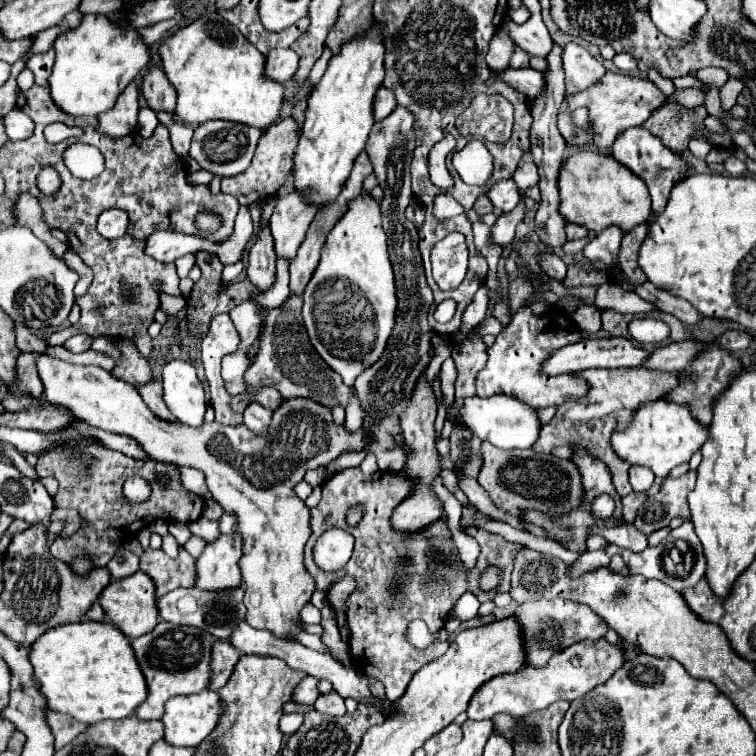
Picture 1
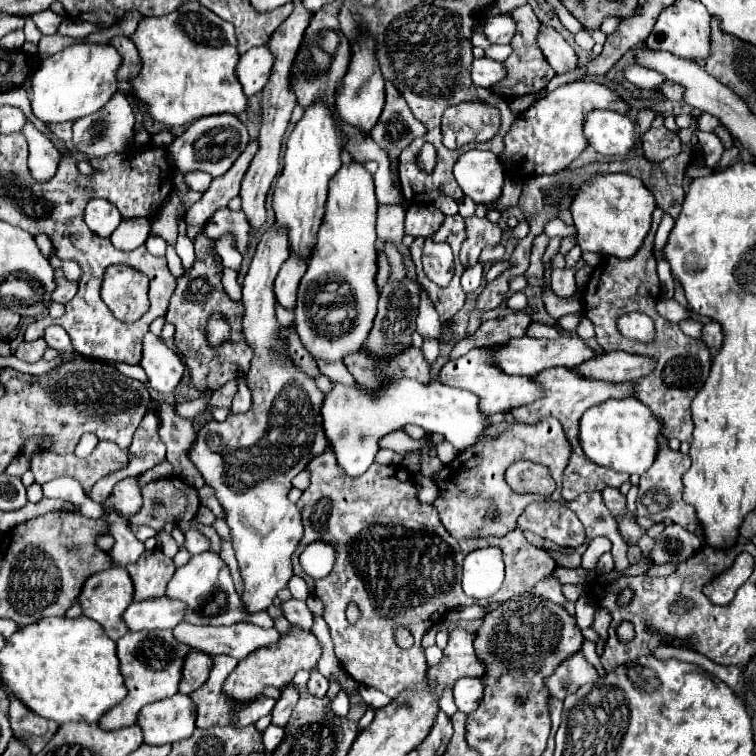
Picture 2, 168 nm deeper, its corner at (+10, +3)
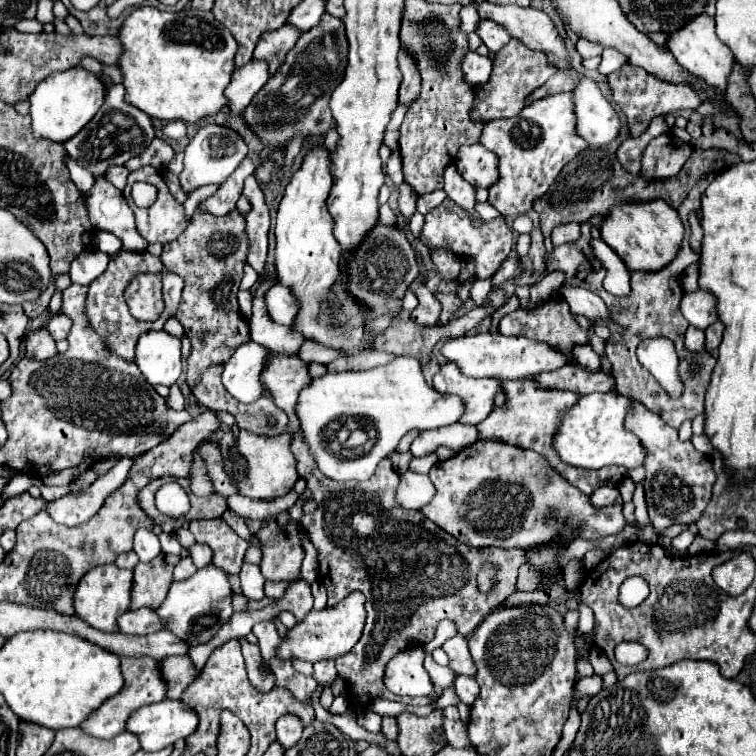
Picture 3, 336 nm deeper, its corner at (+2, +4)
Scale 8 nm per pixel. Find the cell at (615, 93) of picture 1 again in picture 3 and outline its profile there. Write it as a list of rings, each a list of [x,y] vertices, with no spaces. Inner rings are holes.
[[[556,93],[524,107],[520,115],[510,119],[496,119],[486,125],[480,143],[494,151],[500,159],[500,179],[488,189],[490,205],[504,217],[524,215],[532,209],[536,197],[542,197],[560,169],[578,153],[588,149],[584,139],[576,133],[576,113],[572,93]]]

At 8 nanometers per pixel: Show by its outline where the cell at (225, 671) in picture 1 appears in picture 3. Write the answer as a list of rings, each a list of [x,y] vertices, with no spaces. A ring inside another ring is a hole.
[[[188,655],[164,657],[160,665],[162,665],[162,675],[170,685],[168,699],[180,699],[186,687],[200,677],[200,669],[196,669],[194,661]]]

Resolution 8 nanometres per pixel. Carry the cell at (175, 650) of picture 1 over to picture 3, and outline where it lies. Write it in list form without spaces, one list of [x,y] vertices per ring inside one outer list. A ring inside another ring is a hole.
[[[120,657],[120,665],[122,665],[122,675],[124,675],[124,687],[120,689],[120,693],[110,697],[110,701],[106,701],[104,705],[100,705],[94,711],[94,717],[90,717],[90,721],[80,725],[86,733],[92,733],[94,737],[100,737],[100,739],[112,739],[118,733],[122,733],[126,729],[130,715],[136,709],[164,701],[166,693],[168,693],[168,685],[162,677],[158,659],[154,659],[154,657]]]

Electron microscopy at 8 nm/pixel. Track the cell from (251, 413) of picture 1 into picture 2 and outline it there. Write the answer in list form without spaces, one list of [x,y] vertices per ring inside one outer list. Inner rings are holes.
[[[238,376],[238,378],[236,378],[236,384],[238,384],[238,392],[236,392],[234,400],[232,400],[232,408],[230,408],[230,410],[232,410],[232,414],[246,412],[246,410],[250,410],[250,406],[252,406],[250,390],[248,390],[248,386],[246,386],[244,376]]]

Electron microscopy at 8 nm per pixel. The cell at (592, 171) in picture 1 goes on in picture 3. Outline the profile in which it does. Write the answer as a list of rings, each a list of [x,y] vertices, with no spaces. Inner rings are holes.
[[[644,201],[644,203],[618,203],[614,205],[600,225],[602,241],[616,251],[616,255],[634,271],[658,271],[674,259],[680,247],[684,227],[678,213],[666,205],[666,201]]]

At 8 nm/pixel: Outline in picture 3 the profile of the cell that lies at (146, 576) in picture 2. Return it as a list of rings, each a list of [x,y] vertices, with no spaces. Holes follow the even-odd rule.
[[[160,553],[150,563],[138,563],[134,567],[134,585],[132,585],[132,605],[130,609],[138,607],[152,607],[158,609],[168,595],[168,589],[174,581],[172,571],[180,561],[178,555]]]

